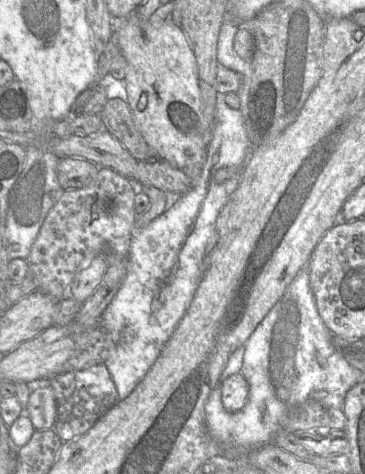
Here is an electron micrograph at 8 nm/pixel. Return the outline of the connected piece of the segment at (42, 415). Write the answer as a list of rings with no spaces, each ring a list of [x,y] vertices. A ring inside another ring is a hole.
[[[38,384],[32,388],[25,413],[35,430],[52,429],[56,422],[54,392],[49,384]]]

